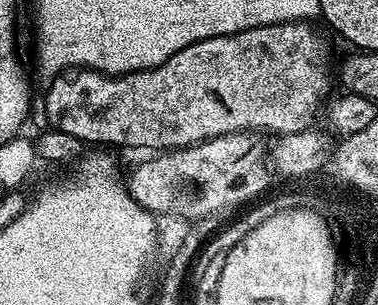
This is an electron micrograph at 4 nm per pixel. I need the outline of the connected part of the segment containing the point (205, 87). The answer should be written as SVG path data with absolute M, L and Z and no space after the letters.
M308 20L279 22L278 24L266 24L258 28L250 28L246 32L207 38L182 48L182 52L174 52L174 56L170 56L170 60L166 60L160 66L155 66L149 70L135 70L133 74L105 76L96 70L83 68L66 70L47 83L48 91L44 94L44 114L48 117L47 125L51 129L61 130L70 136L74 136L82 144L101 142L104 146L145 146L148 152L168 152L173 148L195 146L207 142L209 138L233 134L239 130L251 130L253 132L274 130L278 136L302 132L315 123L312 121L315 120L316 113L319 112L320 105L324 102L324 97L332 90L332 70L328 67L328 46L324 43L323 36L312 25L313 23Z

